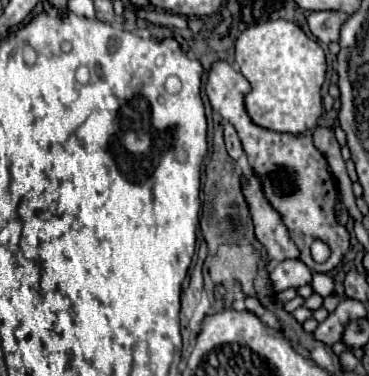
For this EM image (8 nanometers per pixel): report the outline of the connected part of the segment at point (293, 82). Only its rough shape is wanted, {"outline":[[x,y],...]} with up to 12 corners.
{"outline":[[298,25],[248,27],[236,63],[256,125],[316,127],[326,55]]}

